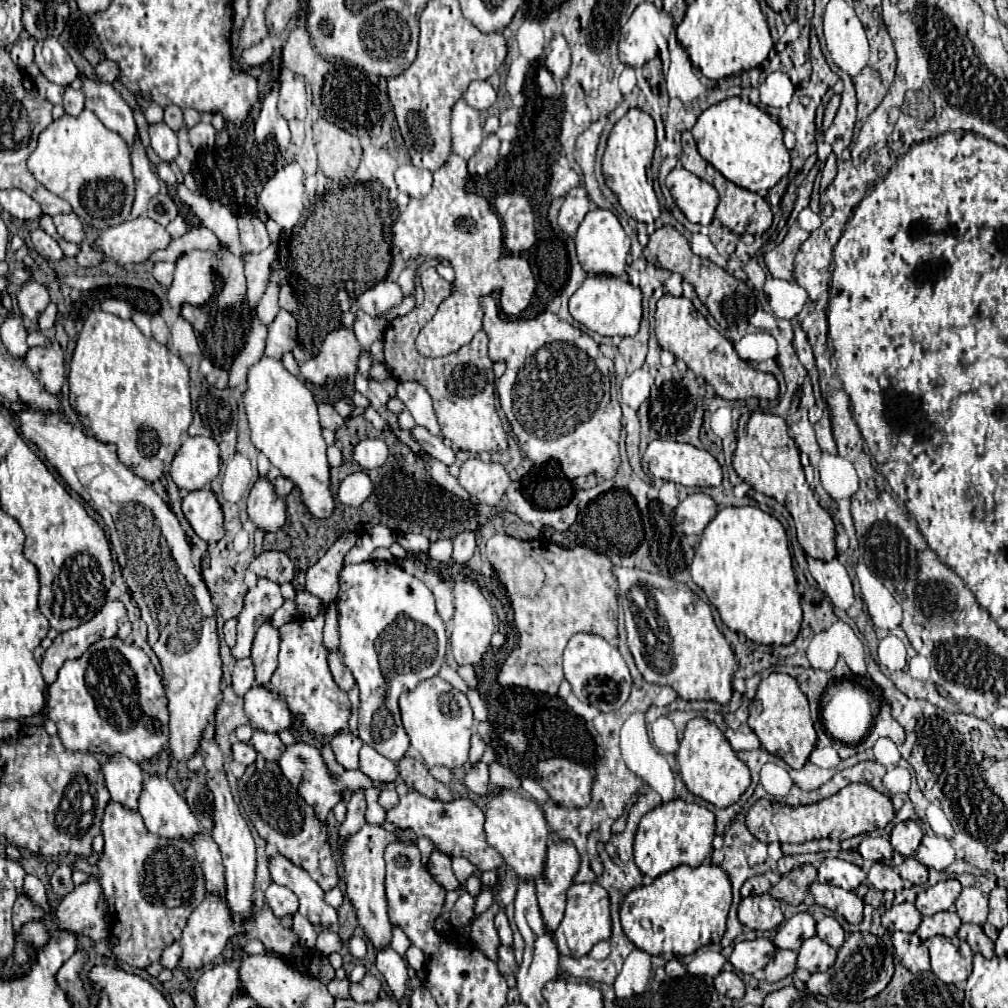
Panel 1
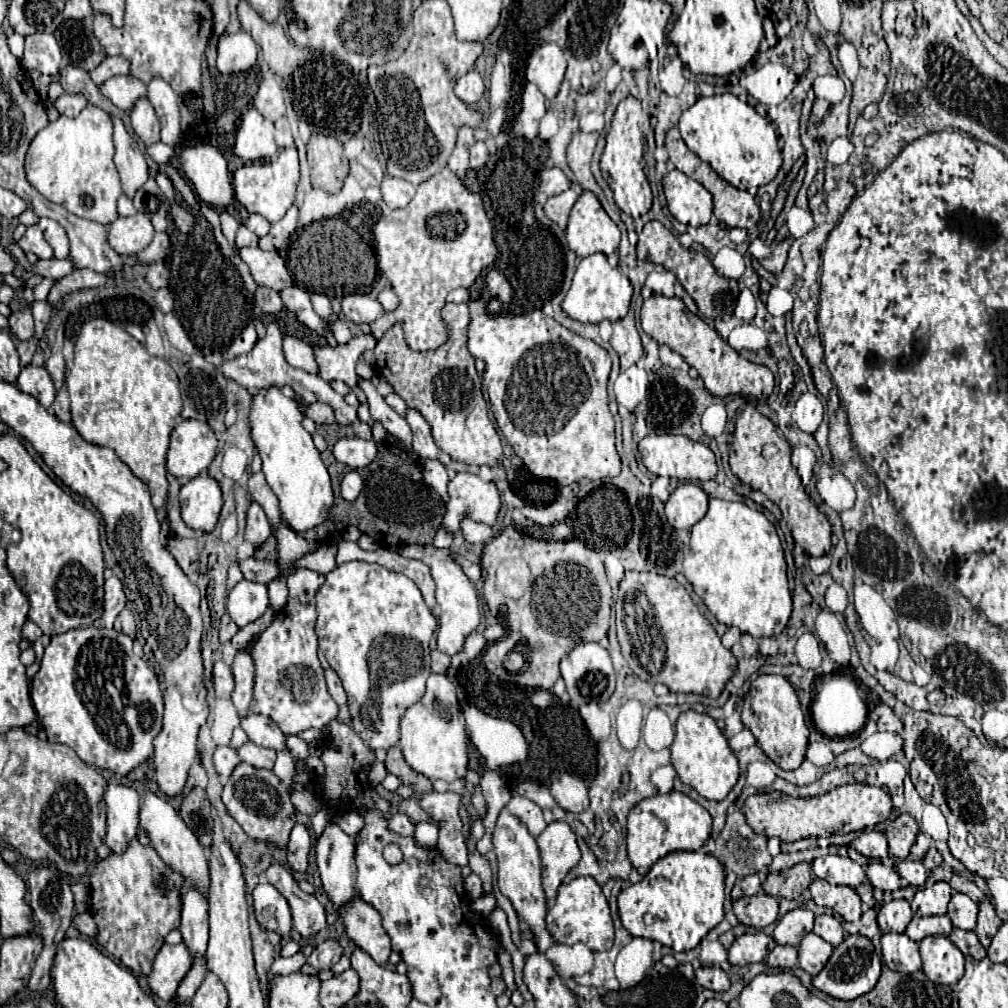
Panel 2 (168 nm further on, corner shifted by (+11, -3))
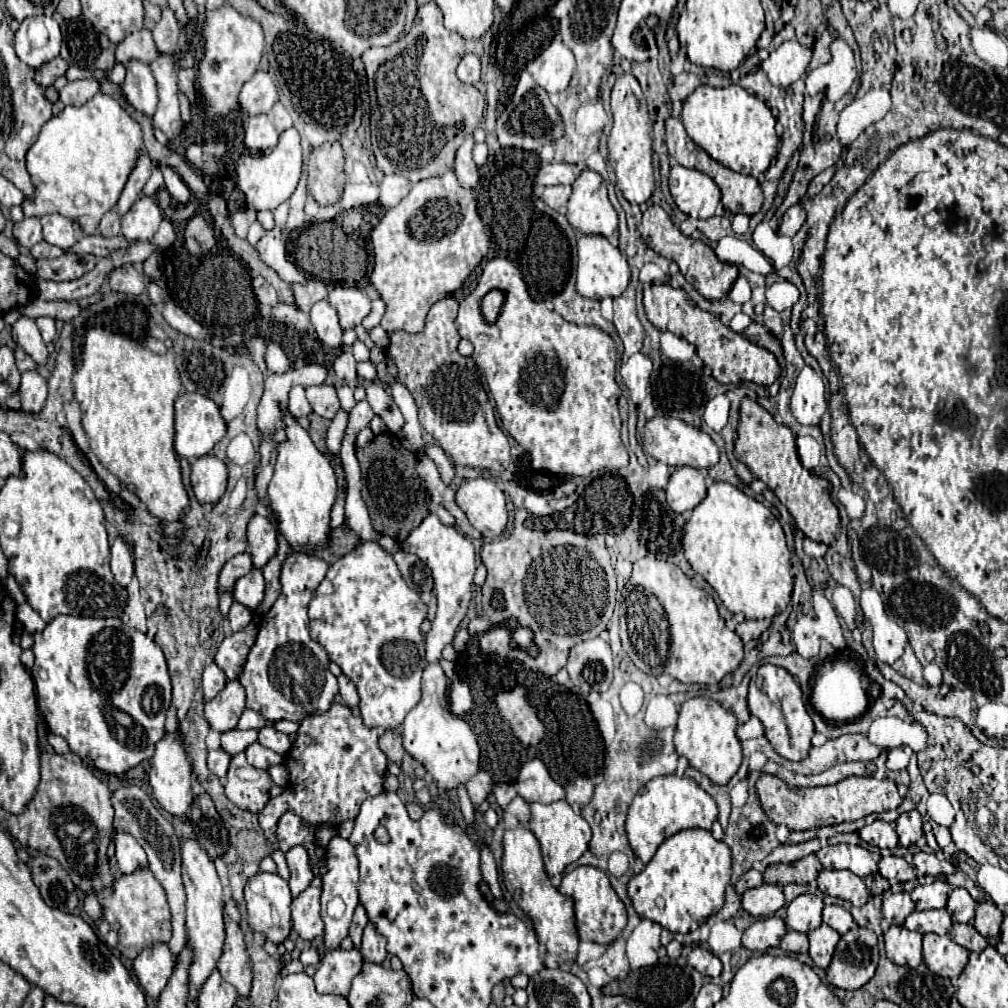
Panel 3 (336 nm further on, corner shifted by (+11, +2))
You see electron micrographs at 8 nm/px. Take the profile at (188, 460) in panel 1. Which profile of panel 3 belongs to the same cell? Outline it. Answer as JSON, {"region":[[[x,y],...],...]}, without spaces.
{"region":[[[184,393],[178,397],[176,401],[176,437],[174,437],[174,449],[178,453],[178,457],[186,457],[188,461],[198,459],[208,455],[214,445],[224,437],[226,433],[226,425],[220,417],[220,411],[216,407],[216,403],[204,395],[196,395],[196,393]]]}

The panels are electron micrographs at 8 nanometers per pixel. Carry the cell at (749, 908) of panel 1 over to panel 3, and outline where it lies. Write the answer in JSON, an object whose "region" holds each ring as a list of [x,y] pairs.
{"region":[[[762,885],[748,889],[742,895],[742,907],[752,917],[772,917],[784,905],[784,895],[780,885]]]}

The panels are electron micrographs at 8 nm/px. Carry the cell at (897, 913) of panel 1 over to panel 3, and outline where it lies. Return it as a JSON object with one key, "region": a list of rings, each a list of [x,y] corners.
{"region":[[[894,893],[882,903],[882,917],[890,925],[902,925],[912,911],[914,911],[914,903],[910,899],[910,893]]]}

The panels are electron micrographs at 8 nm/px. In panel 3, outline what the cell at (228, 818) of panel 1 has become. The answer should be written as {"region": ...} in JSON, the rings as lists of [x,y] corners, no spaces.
{"region":[[[234,899],[224,901],[224,925],[226,925],[226,941],[224,951],[218,959],[220,975],[236,987],[238,997],[248,999],[248,991],[252,991],[252,961],[248,959],[244,933],[240,929],[240,911]]]}

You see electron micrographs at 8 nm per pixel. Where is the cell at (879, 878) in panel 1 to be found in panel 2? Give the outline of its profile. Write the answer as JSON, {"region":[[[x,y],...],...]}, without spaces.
{"region":[[[870,862],[868,866],[868,880],[874,888],[880,888],[884,892],[892,892],[892,890],[898,890],[902,884],[900,884],[900,876],[896,872],[896,868],[892,866],[884,866],[882,862]]]}

